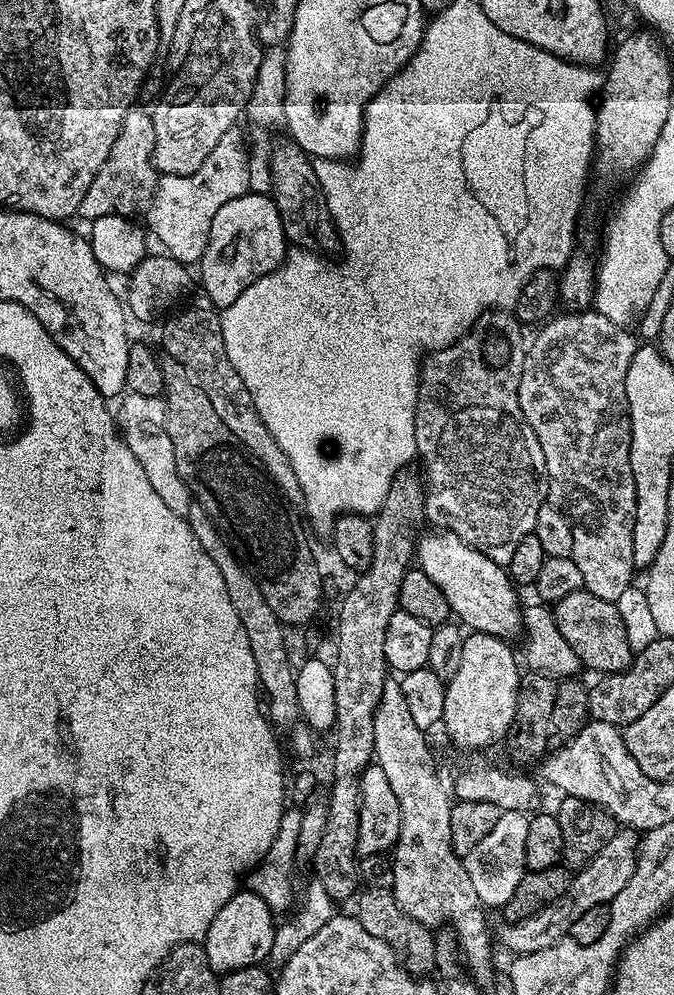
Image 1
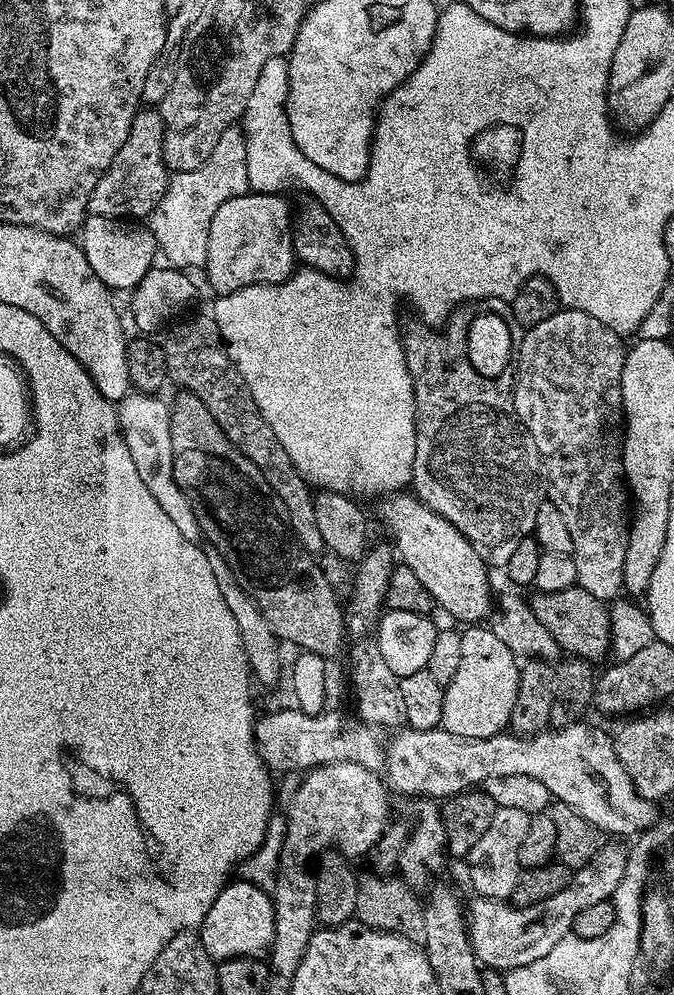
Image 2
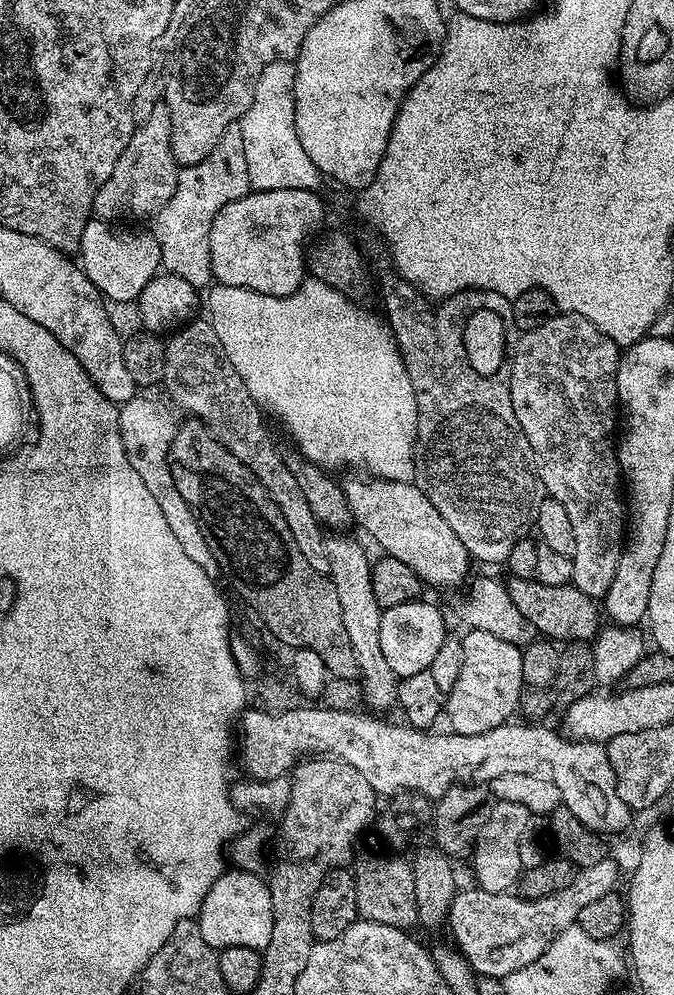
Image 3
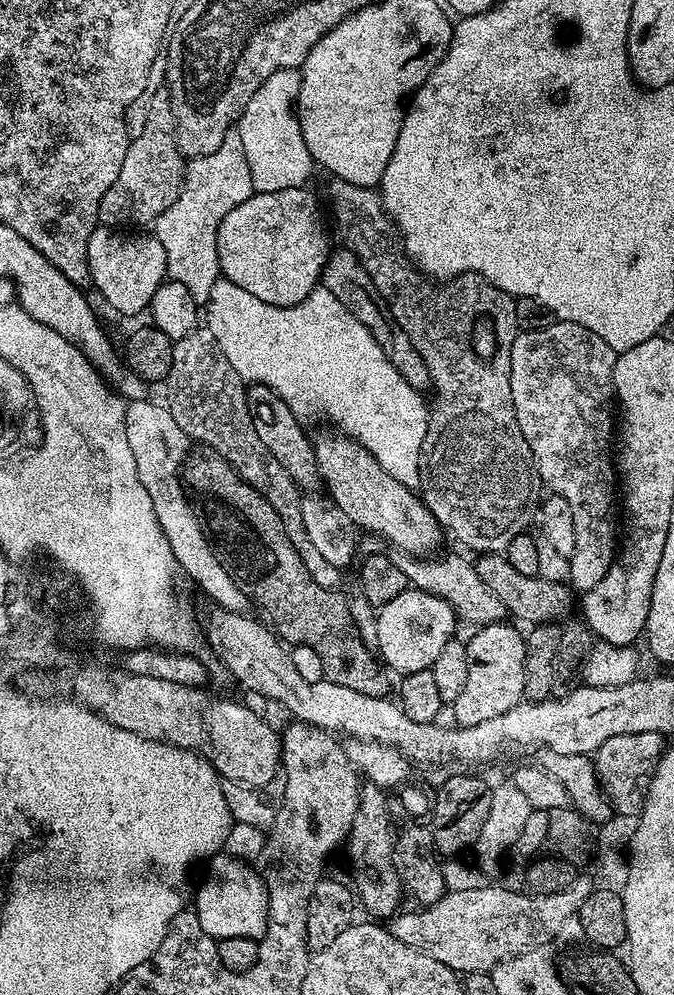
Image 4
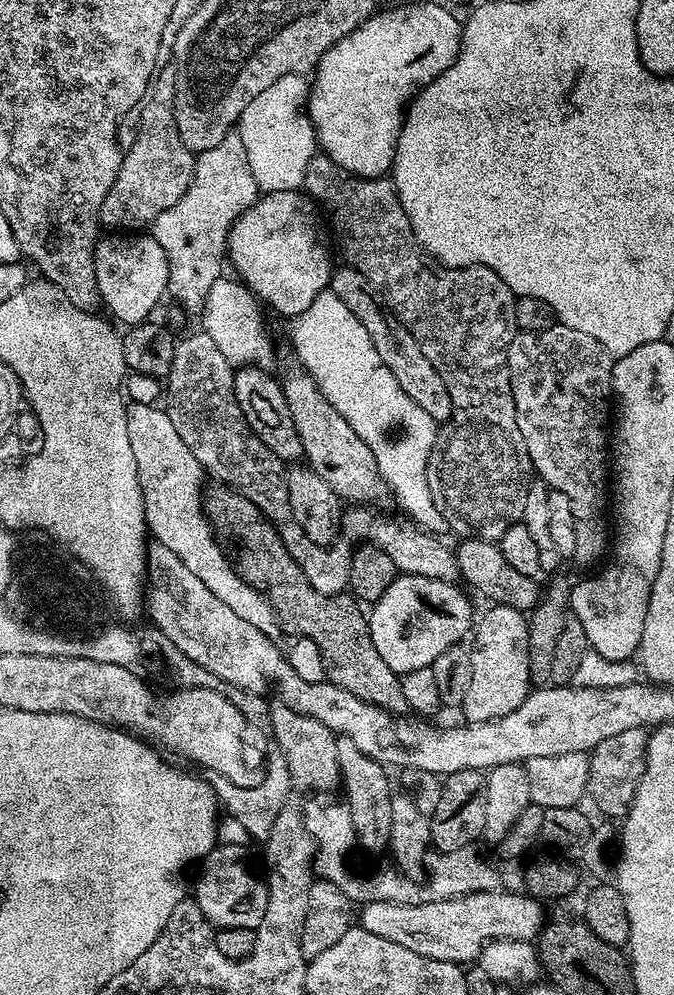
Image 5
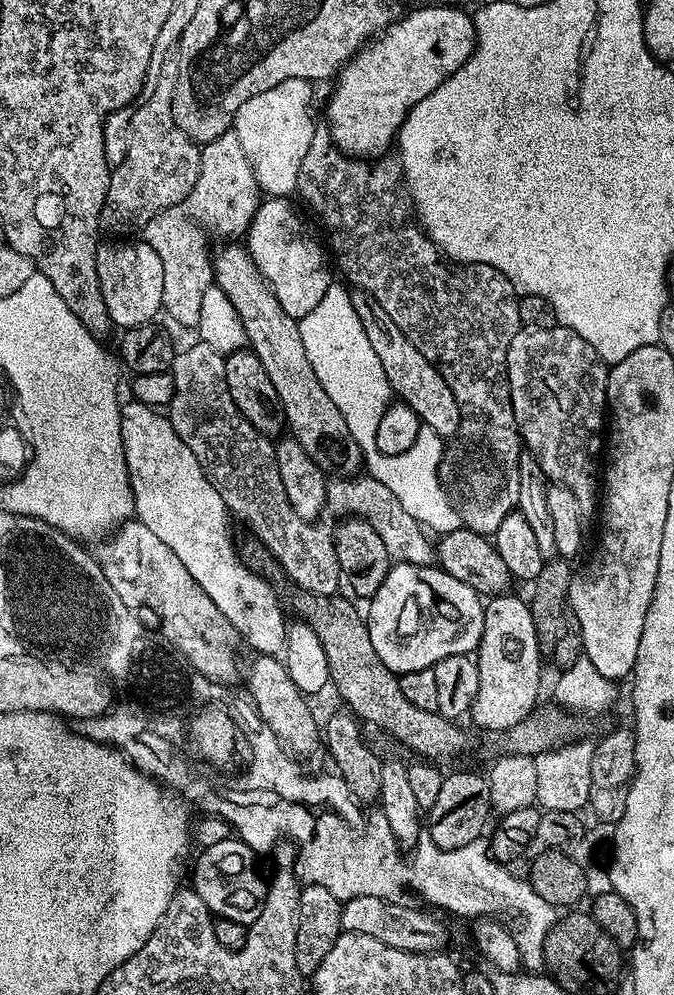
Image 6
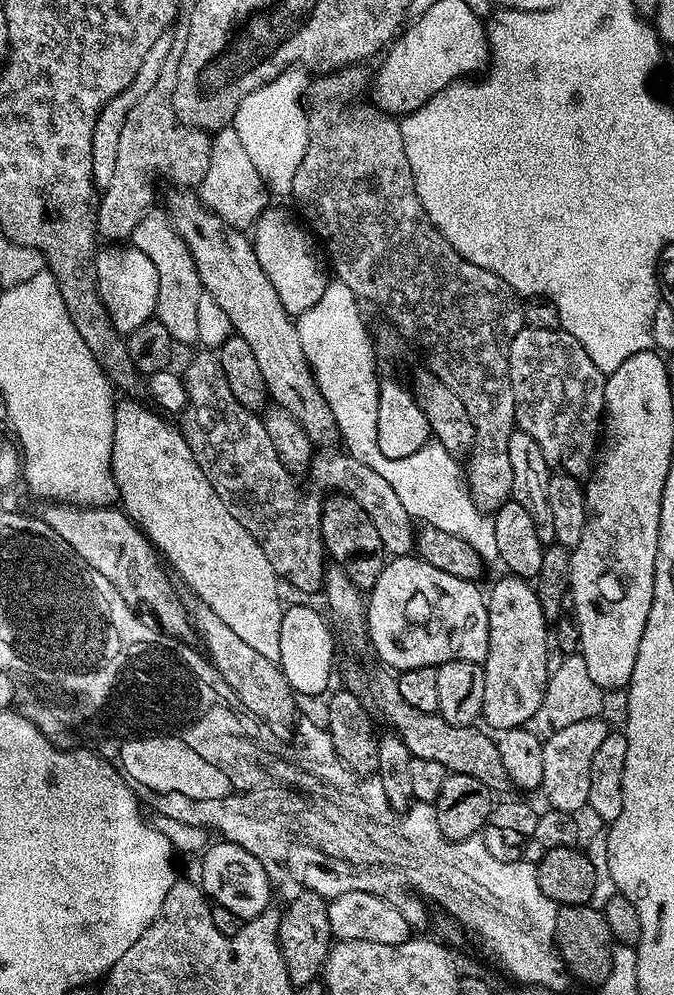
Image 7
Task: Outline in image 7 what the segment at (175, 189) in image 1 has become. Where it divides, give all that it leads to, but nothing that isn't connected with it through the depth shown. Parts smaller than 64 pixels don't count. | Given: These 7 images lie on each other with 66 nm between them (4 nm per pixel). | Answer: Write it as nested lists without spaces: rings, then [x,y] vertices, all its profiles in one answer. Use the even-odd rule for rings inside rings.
[[[222,128],[212,136],[210,167],[206,170],[206,178],[200,183],[198,195],[211,212],[226,214],[228,225],[241,230],[251,229],[264,209],[269,207],[268,187],[262,182],[262,174],[258,174],[254,162],[250,162],[235,128]],[[150,210],[144,215],[142,222],[138,222],[138,226],[132,231],[130,244],[146,254],[157,267],[158,298],[155,319],[160,320],[166,330],[170,330],[177,345],[195,345],[198,341],[198,298],[202,294],[198,270],[194,266],[190,250],[176,232],[167,211],[156,211]]]

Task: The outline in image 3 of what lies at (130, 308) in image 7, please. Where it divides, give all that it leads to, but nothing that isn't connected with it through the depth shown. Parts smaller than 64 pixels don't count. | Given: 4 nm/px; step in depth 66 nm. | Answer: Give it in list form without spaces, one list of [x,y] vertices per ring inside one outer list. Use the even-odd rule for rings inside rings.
[[[93,218],[88,220],[82,232],[78,262],[101,295],[111,303],[137,301],[146,283],[159,273],[162,266],[161,247],[155,235],[151,231],[128,227]]]

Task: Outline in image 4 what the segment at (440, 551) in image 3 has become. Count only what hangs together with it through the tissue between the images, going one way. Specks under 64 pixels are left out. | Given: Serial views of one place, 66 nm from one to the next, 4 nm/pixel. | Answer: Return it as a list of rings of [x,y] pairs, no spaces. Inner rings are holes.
[[[343,434],[335,435],[317,435],[314,440],[316,465],[323,487],[328,487],[328,499],[336,503],[338,510],[342,510],[357,529],[364,531],[365,528],[373,537],[388,539],[397,553],[421,558],[439,553],[440,543],[446,536],[423,499],[413,489],[402,486],[392,472],[382,470],[374,454],[366,451],[358,441]]]

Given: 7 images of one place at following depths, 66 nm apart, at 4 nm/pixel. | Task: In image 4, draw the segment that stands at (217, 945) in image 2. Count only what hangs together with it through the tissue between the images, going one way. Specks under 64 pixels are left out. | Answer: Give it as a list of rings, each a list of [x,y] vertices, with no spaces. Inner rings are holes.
[[[217,854],[207,861],[208,873],[204,876],[204,881],[200,884],[200,889],[195,889],[194,892],[194,911],[198,922],[202,922],[202,930],[206,930],[206,934],[210,934],[215,941],[222,938],[250,938],[251,940],[259,941],[260,937],[264,935],[266,926],[268,925],[268,885],[265,884],[263,875],[258,871],[255,872],[251,863],[239,860],[227,854]]]

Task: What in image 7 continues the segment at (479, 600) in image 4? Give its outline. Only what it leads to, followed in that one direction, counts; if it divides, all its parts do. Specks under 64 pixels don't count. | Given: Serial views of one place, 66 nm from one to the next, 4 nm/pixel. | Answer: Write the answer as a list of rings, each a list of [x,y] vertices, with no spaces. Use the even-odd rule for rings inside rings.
[[[336,450],[321,451],[324,452],[321,456],[320,453],[313,455],[310,476],[316,479],[317,486],[337,488],[338,491],[353,496],[356,499],[355,507],[364,508],[366,514],[370,514],[370,518],[384,543],[384,551],[389,557],[409,555],[414,544],[414,521],[408,515],[406,506],[402,506],[398,494],[394,494],[390,482],[386,482],[386,478],[382,478],[382,474],[378,474],[378,470],[370,470],[370,466],[358,462],[353,456],[349,456],[347,451],[332,451]]]

